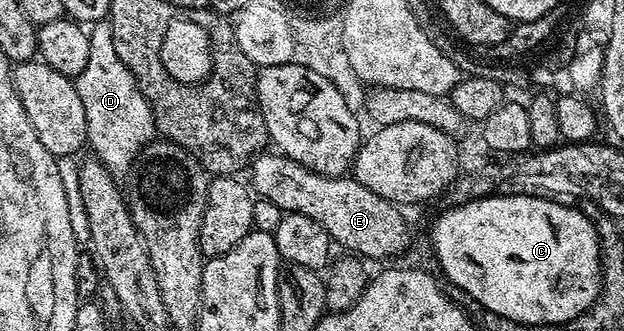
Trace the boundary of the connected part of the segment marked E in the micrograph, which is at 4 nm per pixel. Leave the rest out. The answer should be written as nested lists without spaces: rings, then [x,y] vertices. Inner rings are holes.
[[[276,150],[257,155],[250,165],[250,188],[261,200],[274,202],[284,213],[306,214],[322,225],[337,245],[361,258],[384,260],[396,256],[408,244],[408,224],[392,201],[366,190],[354,178],[319,176]],[[369,256],[369,258],[367,257]]]

